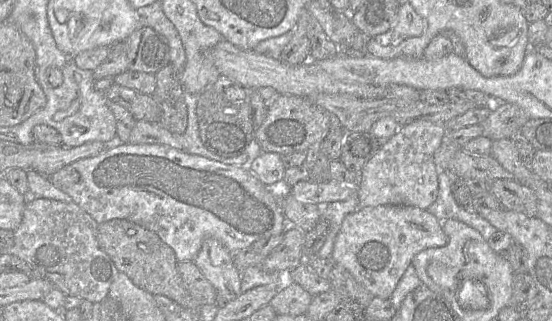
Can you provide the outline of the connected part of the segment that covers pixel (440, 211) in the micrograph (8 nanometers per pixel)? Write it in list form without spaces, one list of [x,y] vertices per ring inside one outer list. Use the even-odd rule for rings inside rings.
[[[438,170],[438,193],[428,211],[440,221],[457,219],[476,229],[487,241],[497,229],[472,209],[465,209],[452,194],[455,176],[448,170]]]

